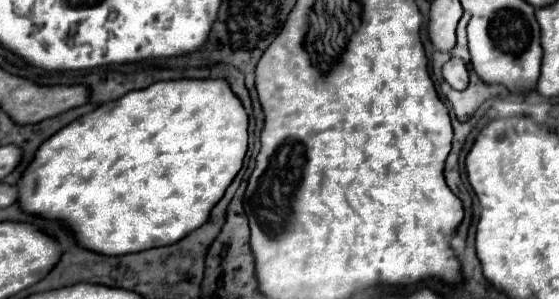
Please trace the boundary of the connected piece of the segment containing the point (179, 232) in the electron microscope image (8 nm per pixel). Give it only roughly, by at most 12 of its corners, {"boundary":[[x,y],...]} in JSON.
{"boundary":[[223,79],[159,81],[35,151],[25,213],[103,255],[199,229],[243,167]]}

